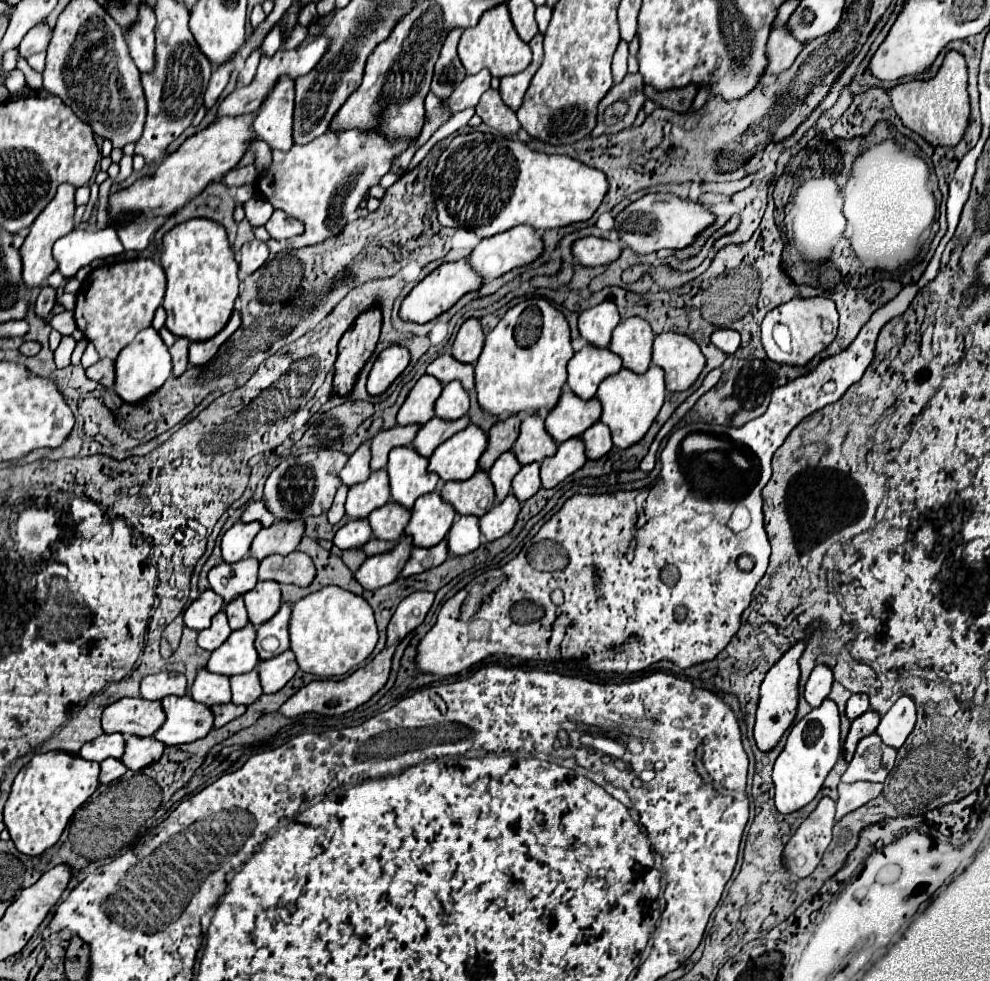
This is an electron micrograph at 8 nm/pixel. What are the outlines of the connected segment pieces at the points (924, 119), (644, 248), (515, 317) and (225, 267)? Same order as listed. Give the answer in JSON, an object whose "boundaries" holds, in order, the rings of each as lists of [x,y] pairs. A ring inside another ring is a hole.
{"boundaries":[[[[949,50],[939,72],[927,80],[913,80],[897,84],[889,90],[893,108],[907,128],[921,134],[933,146],[955,146],[967,128],[969,120],[969,96],[967,96],[967,62],[965,58]]],[[[645,194],[643,198],[631,202],[615,216],[615,234],[631,248],[635,254],[649,254],[661,248],[683,248],[693,242],[693,238],[713,222],[713,214],[707,212],[699,202],[681,200],[673,194]]],[[[527,298],[515,304],[507,314],[499,320],[499,324],[487,334],[483,352],[475,366],[475,390],[481,408],[491,414],[517,414],[517,412],[539,412],[541,408],[551,410],[557,404],[557,398],[567,380],[567,362],[573,356],[569,324],[555,306],[551,306],[545,298]],[[525,310],[539,310],[539,318],[543,318],[541,332],[529,334],[529,324],[525,324]],[[517,338],[535,340],[531,346],[519,346]]],[[[187,220],[181,226],[177,224],[163,236],[161,266],[167,274],[163,302],[167,310],[165,326],[175,336],[189,340],[213,338],[227,324],[239,294],[237,260],[229,246],[225,226],[215,220]]]]}

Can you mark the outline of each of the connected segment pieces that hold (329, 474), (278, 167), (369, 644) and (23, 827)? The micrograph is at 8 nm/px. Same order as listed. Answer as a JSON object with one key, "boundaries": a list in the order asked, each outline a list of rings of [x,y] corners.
{"boundaries":[[[[321,450],[321,452],[307,452],[301,456],[285,458],[267,478],[263,500],[267,508],[275,514],[277,520],[295,520],[317,516],[327,512],[333,504],[333,496],[341,484],[339,472],[347,462],[347,454],[339,450]]],[[[347,130],[343,134],[327,132],[309,144],[291,148],[289,152],[273,150],[273,164],[269,172],[259,178],[259,190],[273,204],[273,208],[281,208],[305,224],[305,234],[297,236],[297,244],[289,242],[289,246],[301,248],[319,244],[327,236],[339,234],[349,222],[349,214],[353,214],[365,200],[367,190],[389,172],[393,156],[407,146],[409,142],[405,140],[395,144],[385,142],[377,130],[369,134]]],[[[325,586],[313,594],[303,596],[293,604],[289,622],[291,650],[303,672],[315,676],[341,676],[361,664],[377,644],[377,626],[373,608],[365,598],[353,596],[337,586]]],[[[69,752],[35,754],[15,776],[9,800],[5,804],[5,826],[17,850],[29,856],[39,856],[51,848],[67,828],[73,812],[97,790],[101,766],[97,762],[81,760]]]]}

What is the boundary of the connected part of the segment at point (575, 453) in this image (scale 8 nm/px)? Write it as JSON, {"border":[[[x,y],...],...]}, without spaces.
{"border":[[[581,438],[565,440],[565,444],[559,444],[555,456],[549,456],[549,460],[541,462],[541,484],[543,488],[553,488],[559,482],[563,482],[569,474],[579,470],[585,464],[585,444]]]}

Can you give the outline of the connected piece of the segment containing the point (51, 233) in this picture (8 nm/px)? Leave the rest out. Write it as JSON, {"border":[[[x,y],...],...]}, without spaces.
{"border":[[[61,184],[55,198],[47,204],[47,208],[41,212],[41,216],[37,216],[37,220],[31,224],[27,238],[25,238],[23,246],[19,248],[21,262],[23,262],[21,274],[23,274],[25,286],[29,290],[43,286],[43,282],[57,270],[57,262],[51,254],[51,248],[57,238],[61,238],[73,230],[73,214],[75,214],[75,188],[71,184]]]}

